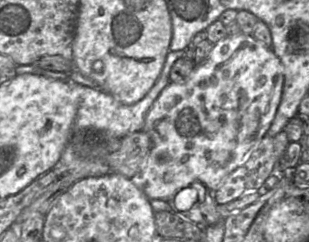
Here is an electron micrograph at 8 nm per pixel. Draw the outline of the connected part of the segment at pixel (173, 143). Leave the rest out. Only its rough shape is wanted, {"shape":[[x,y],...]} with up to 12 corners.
{"shape":[[240,33],[169,84],[143,129],[149,200],[214,192],[266,135],[284,70]]}

